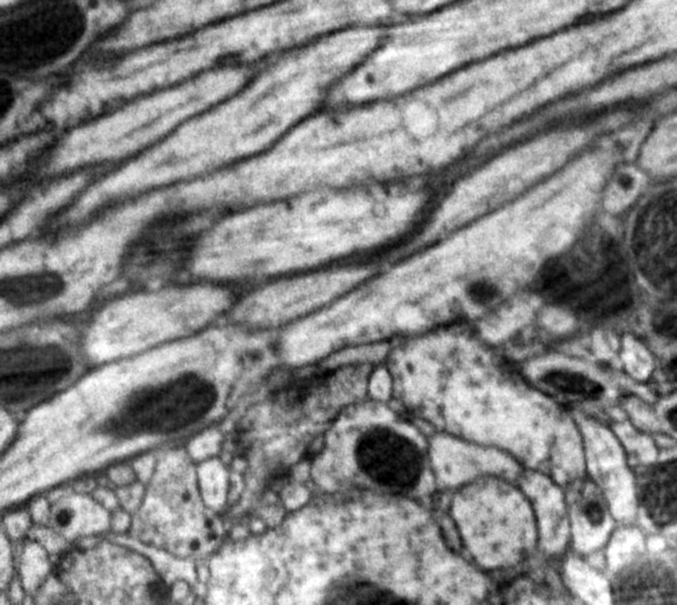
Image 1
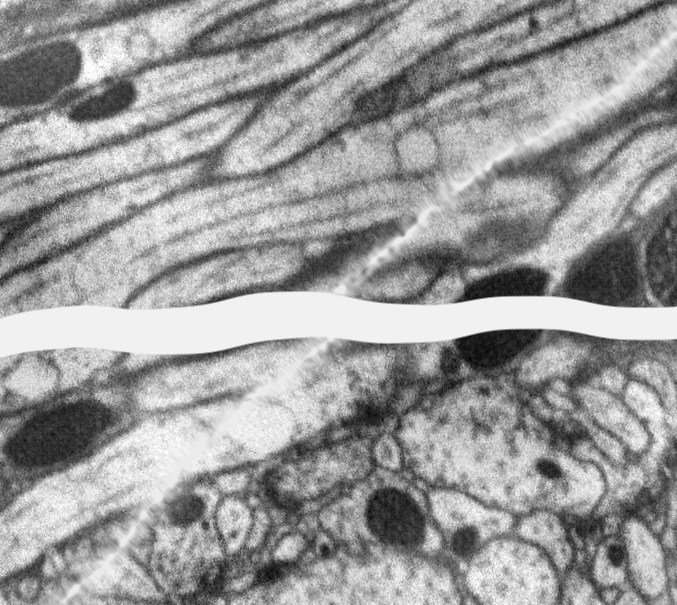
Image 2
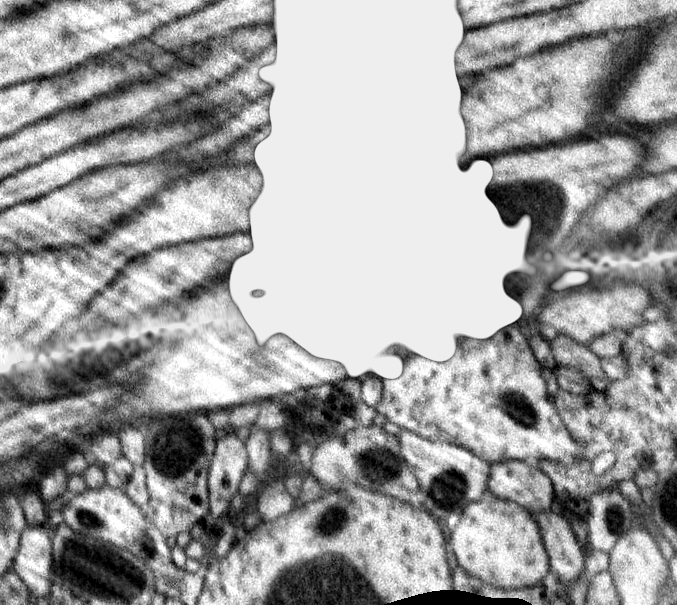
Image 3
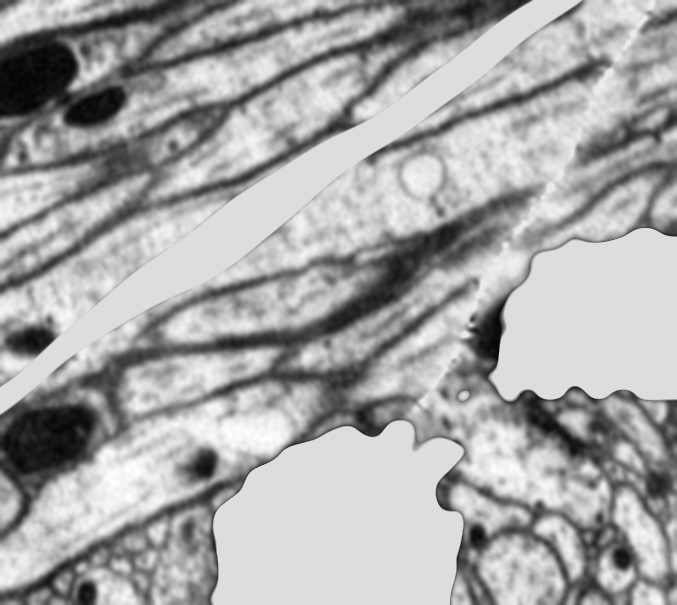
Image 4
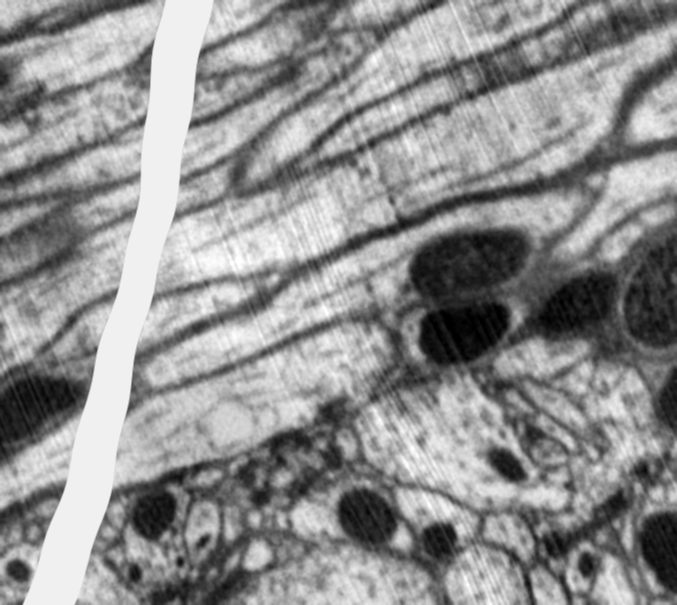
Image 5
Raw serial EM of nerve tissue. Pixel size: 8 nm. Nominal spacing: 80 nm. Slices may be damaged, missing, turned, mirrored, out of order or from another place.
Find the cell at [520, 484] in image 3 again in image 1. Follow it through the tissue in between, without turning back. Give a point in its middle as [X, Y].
[554, 531]

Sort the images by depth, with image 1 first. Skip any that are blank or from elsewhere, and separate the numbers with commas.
1, 4, 2, 5, 3

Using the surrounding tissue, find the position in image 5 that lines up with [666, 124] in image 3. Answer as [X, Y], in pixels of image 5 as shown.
[640, 161]

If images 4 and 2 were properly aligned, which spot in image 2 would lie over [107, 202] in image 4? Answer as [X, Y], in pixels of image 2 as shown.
[117, 194]

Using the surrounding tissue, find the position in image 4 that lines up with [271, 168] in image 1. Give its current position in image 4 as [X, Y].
[281, 236]

